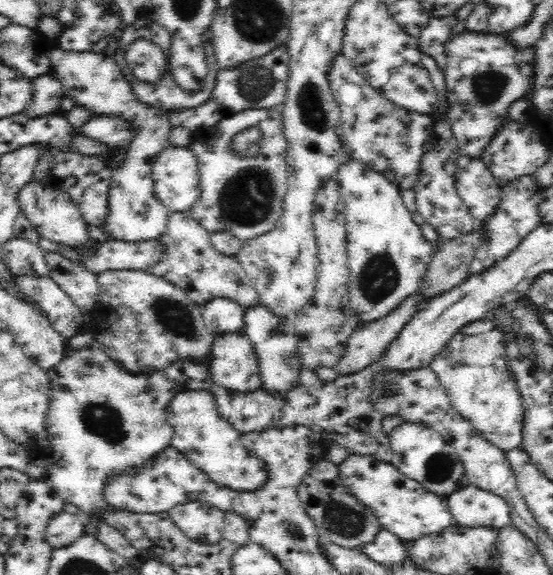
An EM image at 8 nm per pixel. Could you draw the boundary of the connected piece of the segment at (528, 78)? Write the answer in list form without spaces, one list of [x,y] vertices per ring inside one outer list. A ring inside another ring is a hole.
[[[468,31],[454,35],[446,42],[446,68],[443,71],[447,88],[446,117],[461,153],[480,159],[490,140],[502,128],[510,106],[532,90],[534,48],[535,45],[516,49],[504,34]]]

